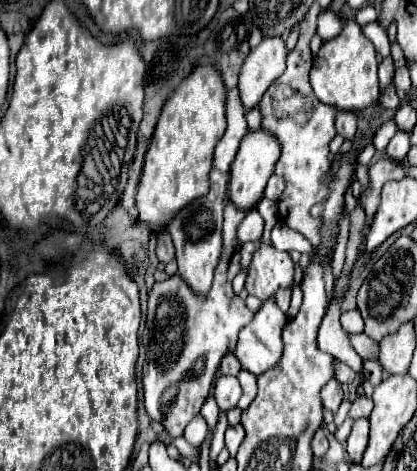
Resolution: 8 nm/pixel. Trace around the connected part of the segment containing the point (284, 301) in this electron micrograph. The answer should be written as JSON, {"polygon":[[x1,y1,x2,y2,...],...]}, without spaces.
{"polygon":[[291,285,285,288,280,288,276,293,277,305,279,305,279,308,285,313,288,311,290,306,291,294,292,294]]}

